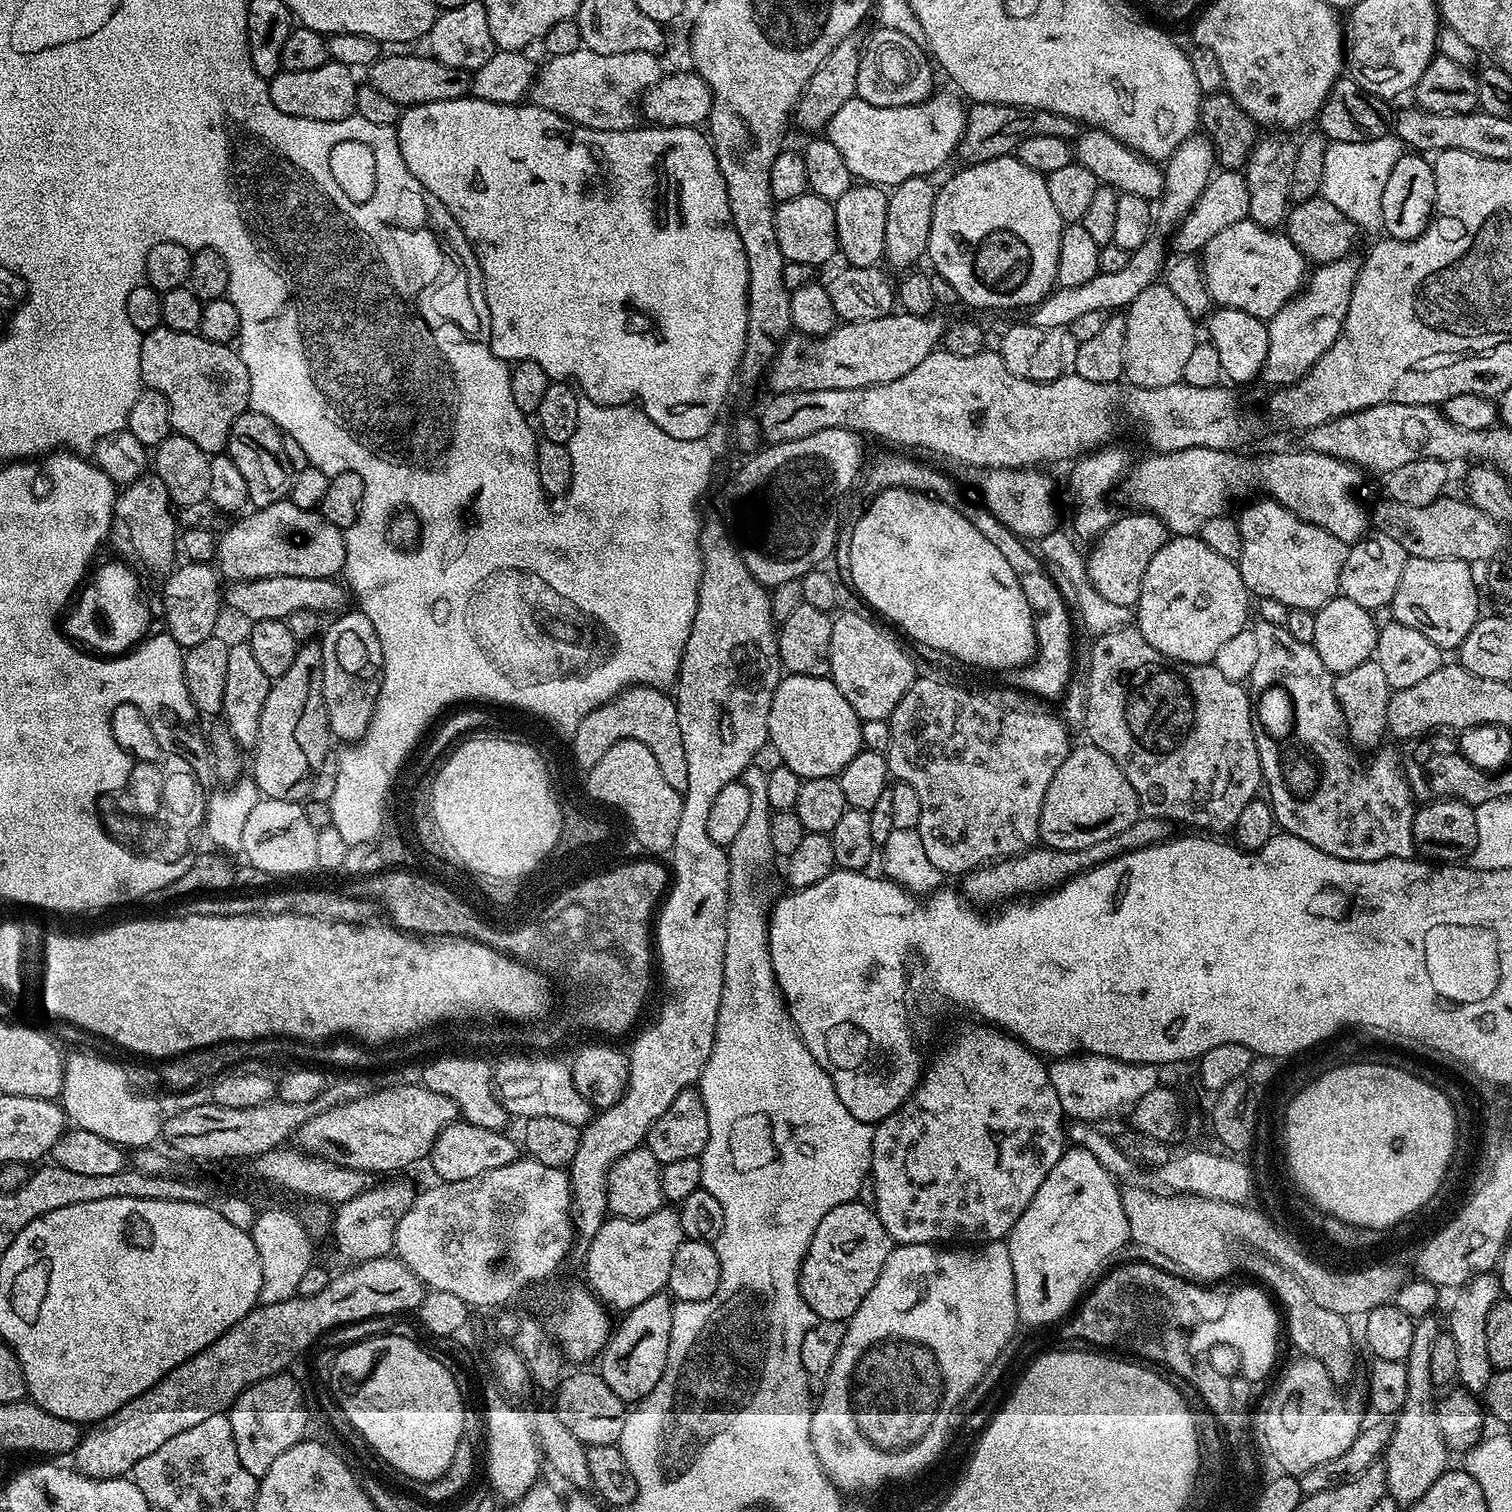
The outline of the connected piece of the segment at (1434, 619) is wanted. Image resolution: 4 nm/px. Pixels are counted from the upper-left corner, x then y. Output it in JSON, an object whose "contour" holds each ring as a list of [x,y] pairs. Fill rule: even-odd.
{"contour":[[[1408,557],[1406,570],[1402,570],[1402,579],[1398,582],[1398,590],[1394,590],[1391,603],[1394,620],[1402,622],[1402,626],[1422,630],[1422,634],[1426,634],[1426,638],[1442,650],[1459,649],[1466,634],[1474,630],[1482,615],[1472,568],[1473,565],[1467,560]]]}

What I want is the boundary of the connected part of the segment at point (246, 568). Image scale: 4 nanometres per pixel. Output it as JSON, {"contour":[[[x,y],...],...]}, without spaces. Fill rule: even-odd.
{"contour":[[[285,498],[249,513],[249,516],[236,518],[241,520],[233,524],[231,521],[216,541],[214,560],[219,575],[225,581],[257,580],[271,576],[327,580],[343,573],[346,558],[344,532],[326,522],[319,511],[302,510]]]}

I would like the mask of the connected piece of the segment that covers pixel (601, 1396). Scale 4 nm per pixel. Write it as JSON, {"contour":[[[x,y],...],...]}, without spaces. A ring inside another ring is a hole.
{"contour":[[[599,1371],[592,1372],[572,1372],[563,1377],[554,1389],[556,1395],[556,1405],[554,1411],[556,1416],[588,1448],[596,1446],[615,1445],[622,1434],[622,1426],[626,1426],[626,1418],[629,1409],[610,1386],[600,1377]]]}

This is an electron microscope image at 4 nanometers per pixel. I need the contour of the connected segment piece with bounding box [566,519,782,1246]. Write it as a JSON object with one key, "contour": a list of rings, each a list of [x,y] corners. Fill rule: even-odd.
{"contour":[[[705,519],[700,530],[700,556],[704,561],[702,562],[702,578],[698,586],[698,606],[696,607],[696,613],[690,626],[690,638],[686,638],[684,653],[680,655],[680,672],[676,675],[674,681],[674,689],[676,688],[674,699],[676,701],[676,709],[678,710],[678,730],[682,730],[682,746],[686,750],[686,782],[688,785],[682,793],[684,798],[682,802],[682,818],[678,822],[678,831],[674,834],[674,842],[670,849],[670,857],[672,856],[672,864],[670,863],[671,884],[667,889],[666,895],[663,897],[662,903],[659,905],[658,915],[654,920],[654,956],[658,961],[659,979],[660,976],[664,979],[664,1001],[661,1002],[660,1009],[657,1010],[656,1017],[652,1020],[652,1025],[644,1029],[641,1027],[635,1033],[635,1036],[637,1036],[636,1041],[632,1044],[632,1049],[627,1049],[628,1085],[624,1091],[624,1097],[618,1102],[614,1102],[614,1106],[597,1111],[592,1119],[583,1125],[580,1141],[578,1142],[578,1150],[574,1154],[571,1164],[566,1169],[568,1182],[572,1187],[572,1227],[574,1229],[574,1236],[579,1243],[581,1240],[581,1245],[584,1246],[590,1243],[594,1238],[594,1234],[598,1234],[598,1230],[603,1226],[606,1217],[609,1215],[608,1199],[606,1198],[606,1190],[604,1188],[608,1185],[608,1172],[612,1168],[612,1163],[618,1158],[625,1156],[630,1150],[641,1147],[647,1141],[650,1126],[654,1126],[654,1122],[658,1122],[658,1118],[662,1118],[662,1114],[666,1114],[670,1102],[674,1102],[674,1098],[678,1098],[678,1094],[682,1094],[682,1090],[693,1087],[699,1081],[700,1075],[704,1072],[706,1062],[710,1058],[710,1050],[714,1046],[714,1034],[716,1033],[716,1023],[718,1022],[718,1006],[722,1002],[722,986],[724,985],[724,955],[726,954],[726,938],[728,937],[728,905],[730,903],[732,868],[728,865],[728,853],[725,845],[714,842],[714,838],[710,838],[706,826],[708,825],[710,806],[714,803],[714,797],[725,786],[737,783],[743,777],[744,773],[753,767],[755,760],[752,759],[763,750],[764,744],[766,748],[766,745],[769,743],[768,719],[770,718],[770,702],[774,698],[774,690],[780,685],[782,679],[780,647],[776,641],[778,624],[772,618],[772,597],[769,589],[765,585],[758,583],[754,578],[754,574],[750,574],[750,570],[742,558],[737,541],[734,539],[729,525],[725,521],[724,524],[720,520]]]}

